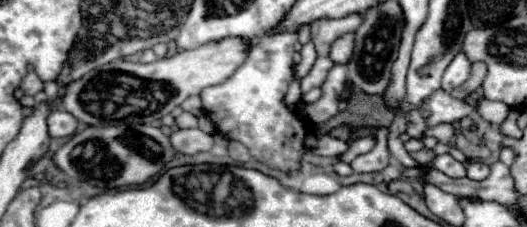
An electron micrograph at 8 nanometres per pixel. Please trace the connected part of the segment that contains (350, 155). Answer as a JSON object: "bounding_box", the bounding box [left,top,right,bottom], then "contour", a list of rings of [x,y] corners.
{"bounding_box":[339,136,375,162],"contour":[[[367,136],[367,138],[357,138],[357,140],[353,140],[353,142],[349,144],[349,150],[339,156],[339,160],[341,160],[341,162],[351,162],[355,156],[369,152],[373,146],[375,146],[375,138],[371,138],[371,136]]]}

